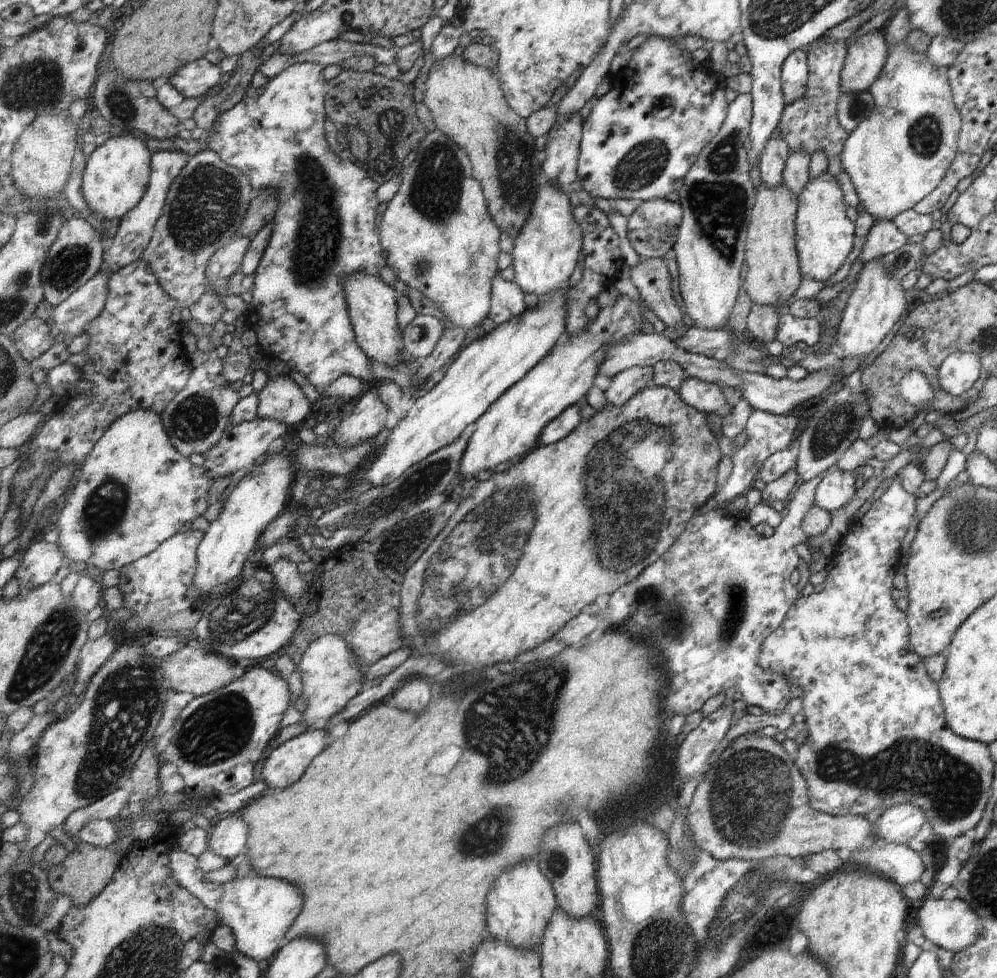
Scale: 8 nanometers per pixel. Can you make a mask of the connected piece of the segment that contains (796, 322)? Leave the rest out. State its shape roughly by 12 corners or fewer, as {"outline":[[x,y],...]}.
{"outline":[[783,313],[774,339],[783,347],[812,347],[820,340],[815,318]]}

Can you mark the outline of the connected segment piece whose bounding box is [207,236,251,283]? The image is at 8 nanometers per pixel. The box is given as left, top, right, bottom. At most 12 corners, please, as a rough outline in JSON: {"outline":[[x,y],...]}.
{"outline":[[251,238],[219,248],[207,275],[224,282],[240,270]]}

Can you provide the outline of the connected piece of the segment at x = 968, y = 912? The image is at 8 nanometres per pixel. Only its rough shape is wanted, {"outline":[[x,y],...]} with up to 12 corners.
{"outline":[[957,897],[923,898],[916,926],[934,948],[957,952],[980,935]]}

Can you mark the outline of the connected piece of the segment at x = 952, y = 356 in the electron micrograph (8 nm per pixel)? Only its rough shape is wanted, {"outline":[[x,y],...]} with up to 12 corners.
{"outline":[[949,353],[937,370],[943,392],[963,394],[978,379],[975,353]]}

